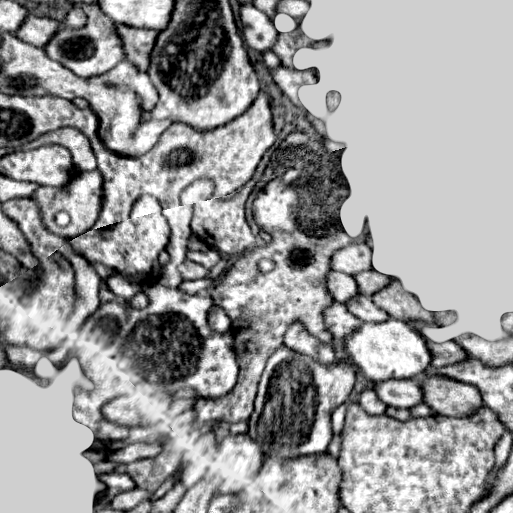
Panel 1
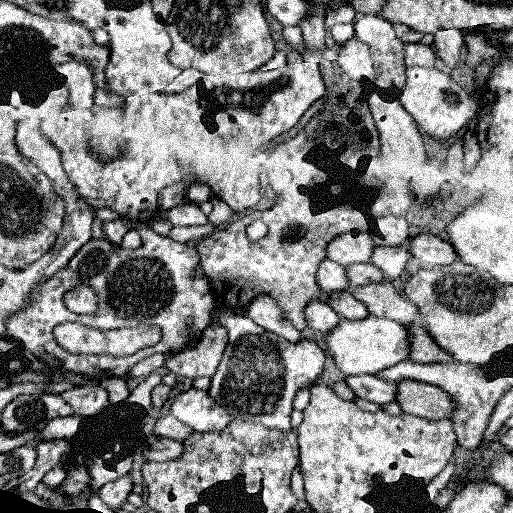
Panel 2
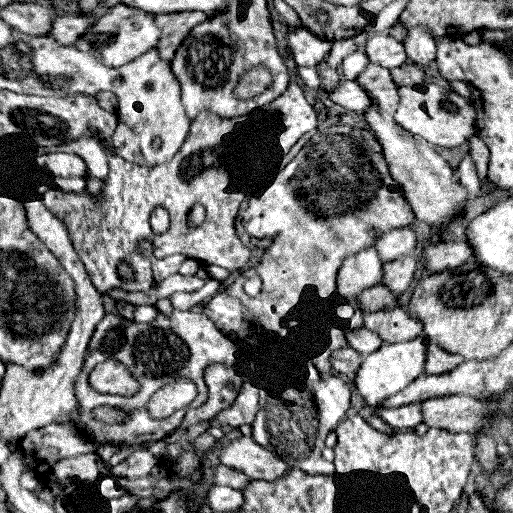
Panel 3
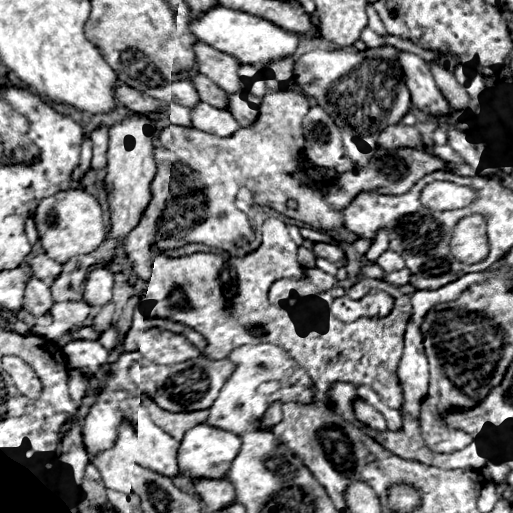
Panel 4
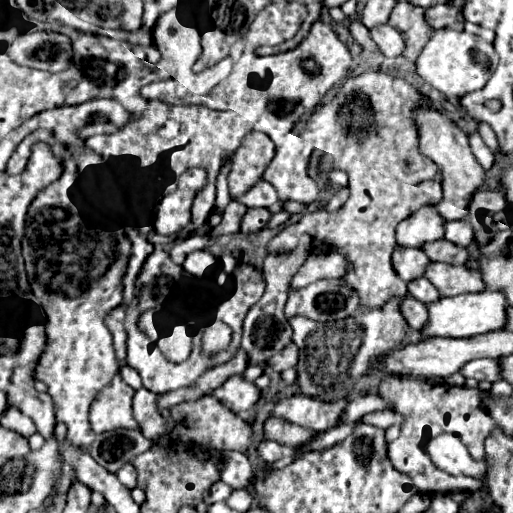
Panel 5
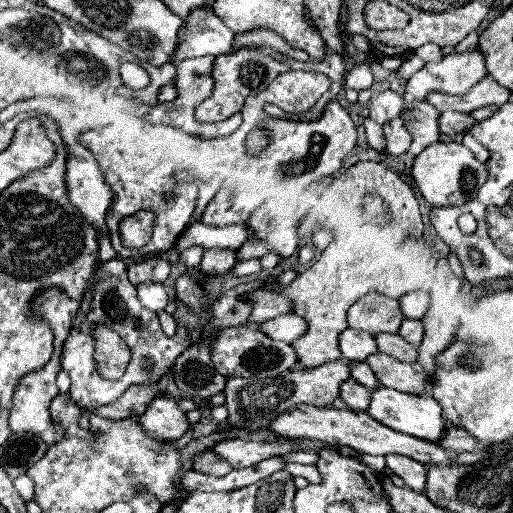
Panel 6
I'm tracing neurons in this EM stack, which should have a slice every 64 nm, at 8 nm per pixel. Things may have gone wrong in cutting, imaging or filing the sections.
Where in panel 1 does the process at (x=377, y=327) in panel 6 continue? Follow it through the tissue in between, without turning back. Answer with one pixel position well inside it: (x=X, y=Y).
(x=355, y=258)

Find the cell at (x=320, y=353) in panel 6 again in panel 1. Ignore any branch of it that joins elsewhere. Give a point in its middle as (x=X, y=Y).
(x=309, y=226)

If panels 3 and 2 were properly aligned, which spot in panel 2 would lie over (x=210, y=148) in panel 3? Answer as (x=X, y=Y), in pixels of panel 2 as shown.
(x=233, y=89)

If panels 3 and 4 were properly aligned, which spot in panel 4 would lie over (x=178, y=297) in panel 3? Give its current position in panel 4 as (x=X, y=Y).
(x=354, y=254)

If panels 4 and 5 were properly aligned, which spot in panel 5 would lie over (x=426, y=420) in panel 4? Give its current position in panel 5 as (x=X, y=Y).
(x=53, y=158)

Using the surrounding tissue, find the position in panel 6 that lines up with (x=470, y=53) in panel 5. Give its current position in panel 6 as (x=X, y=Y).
(x=459, y=165)

